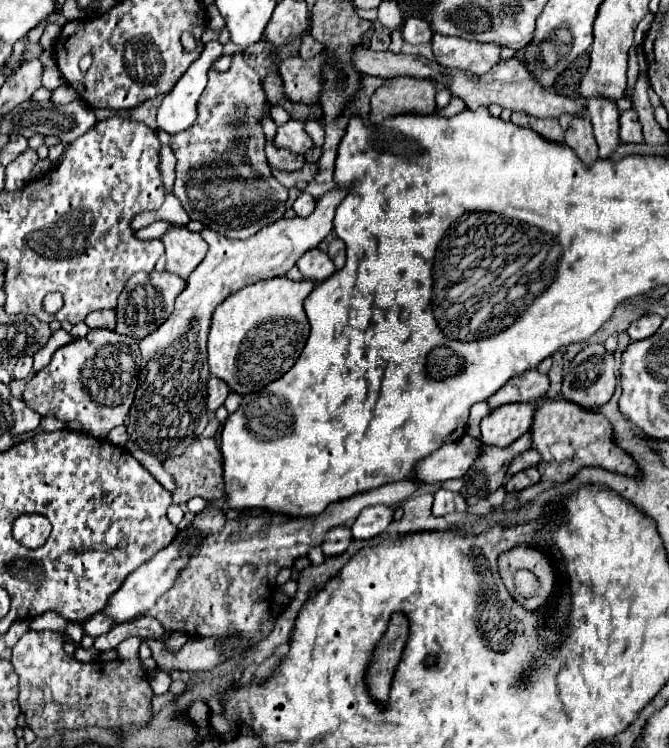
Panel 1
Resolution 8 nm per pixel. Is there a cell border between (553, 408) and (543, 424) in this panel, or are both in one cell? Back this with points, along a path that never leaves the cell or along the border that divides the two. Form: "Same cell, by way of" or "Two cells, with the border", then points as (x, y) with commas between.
Same cell, by way of (545, 421)

